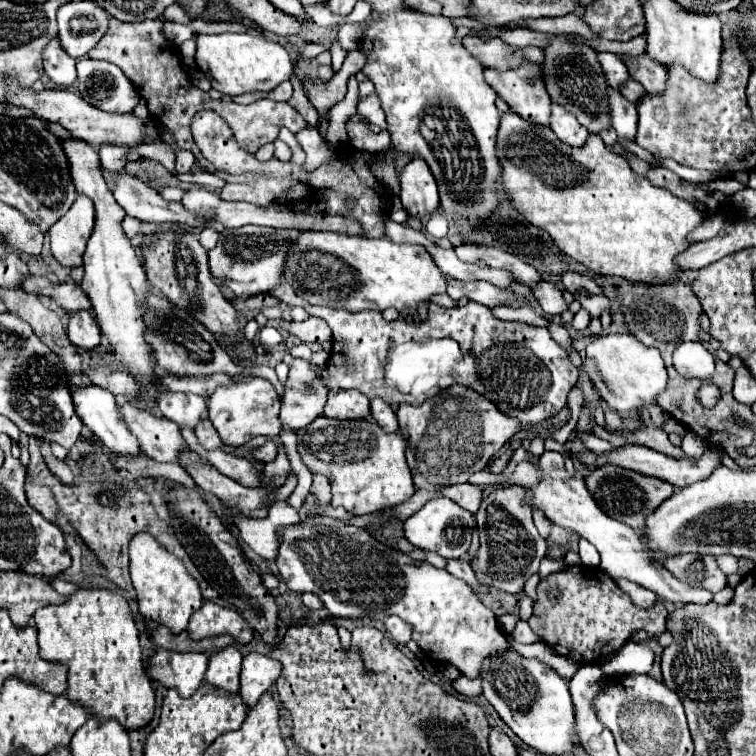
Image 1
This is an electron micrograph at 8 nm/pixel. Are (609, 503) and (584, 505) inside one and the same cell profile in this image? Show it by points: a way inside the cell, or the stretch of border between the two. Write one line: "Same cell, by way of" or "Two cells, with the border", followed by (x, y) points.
Two cells, with the border (585, 479), (588, 491), (595, 499), (598, 507), (606, 515), (622, 523), (627, 523), (644, 537)

